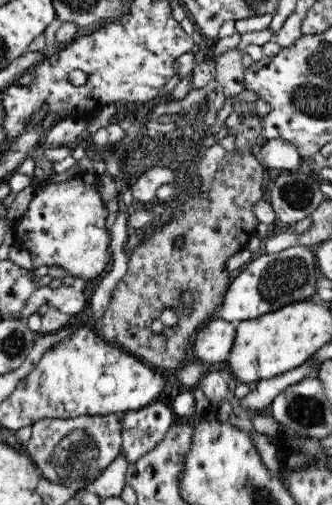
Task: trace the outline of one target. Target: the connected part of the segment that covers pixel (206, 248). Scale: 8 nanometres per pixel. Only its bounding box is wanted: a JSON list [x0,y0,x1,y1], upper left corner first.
[95,114,265,368]

